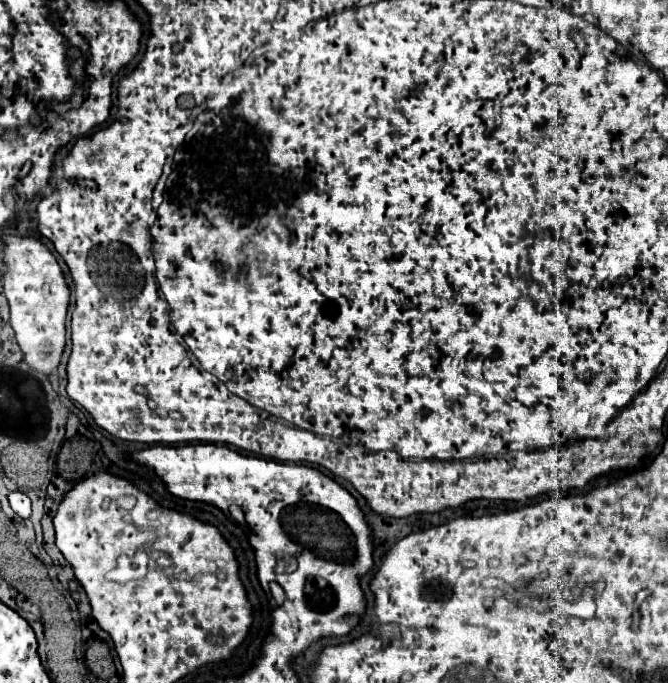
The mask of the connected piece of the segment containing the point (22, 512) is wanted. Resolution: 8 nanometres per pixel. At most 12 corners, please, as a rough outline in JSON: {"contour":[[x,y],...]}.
{"contour":[[21,491],[9,493],[9,505],[19,517],[31,517],[31,501]]}

